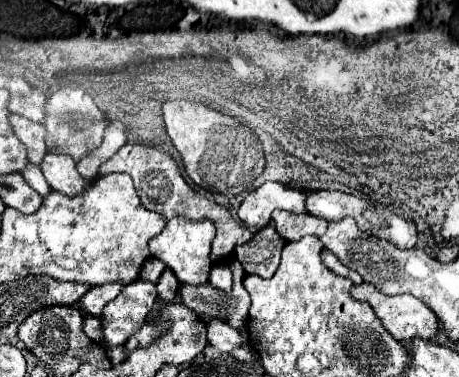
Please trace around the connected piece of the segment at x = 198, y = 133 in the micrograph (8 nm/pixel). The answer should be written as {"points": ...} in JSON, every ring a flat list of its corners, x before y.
{"points":[[167,101,163,105,167,133,183,157,185,171,203,189,223,195,247,193,265,169,263,145,255,131,231,115,195,101]]}

